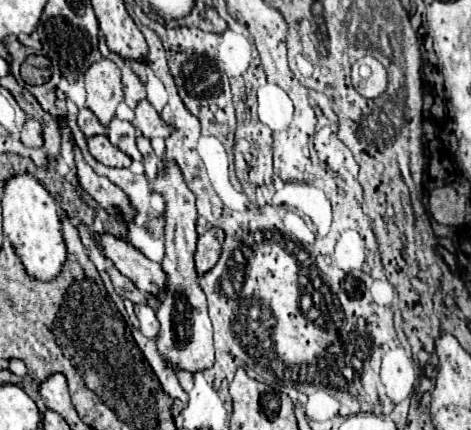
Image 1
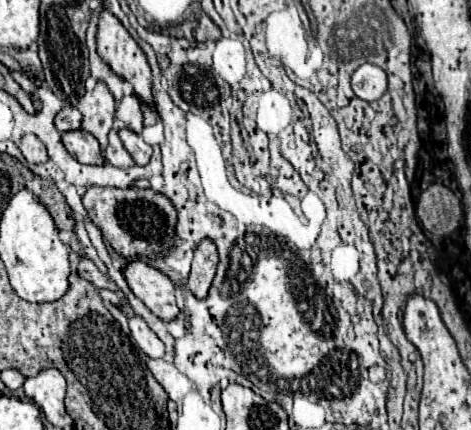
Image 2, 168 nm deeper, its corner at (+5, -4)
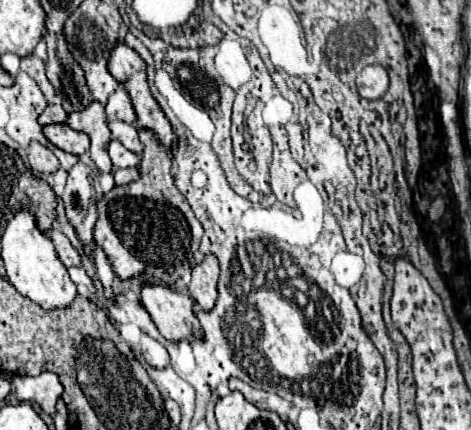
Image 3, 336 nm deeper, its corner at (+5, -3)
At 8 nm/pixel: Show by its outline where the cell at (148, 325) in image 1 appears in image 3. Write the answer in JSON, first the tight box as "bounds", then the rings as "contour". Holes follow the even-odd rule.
{"bounds":[141,335,169,369],"contour":[[[143,335],[141,345],[143,345],[143,359],[147,361],[149,367],[165,369],[169,365],[169,353],[167,353],[167,349],[161,343],[157,343],[149,335]]]}

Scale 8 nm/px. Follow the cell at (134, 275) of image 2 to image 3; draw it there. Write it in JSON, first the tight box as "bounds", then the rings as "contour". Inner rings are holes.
{"bounds":[141,285,203,343],"contour":[[[143,285],[141,303],[165,339],[175,343],[203,339],[191,297],[179,295],[163,285]]]}

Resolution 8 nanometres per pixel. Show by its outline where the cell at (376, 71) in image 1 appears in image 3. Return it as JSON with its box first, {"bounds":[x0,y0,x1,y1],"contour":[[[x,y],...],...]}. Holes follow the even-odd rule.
{"bounds":[357,65,389,99],"contour":[[[367,65],[359,75],[357,75],[357,91],[365,99],[379,99],[385,95],[389,87],[389,77],[385,67],[381,65]]]}

